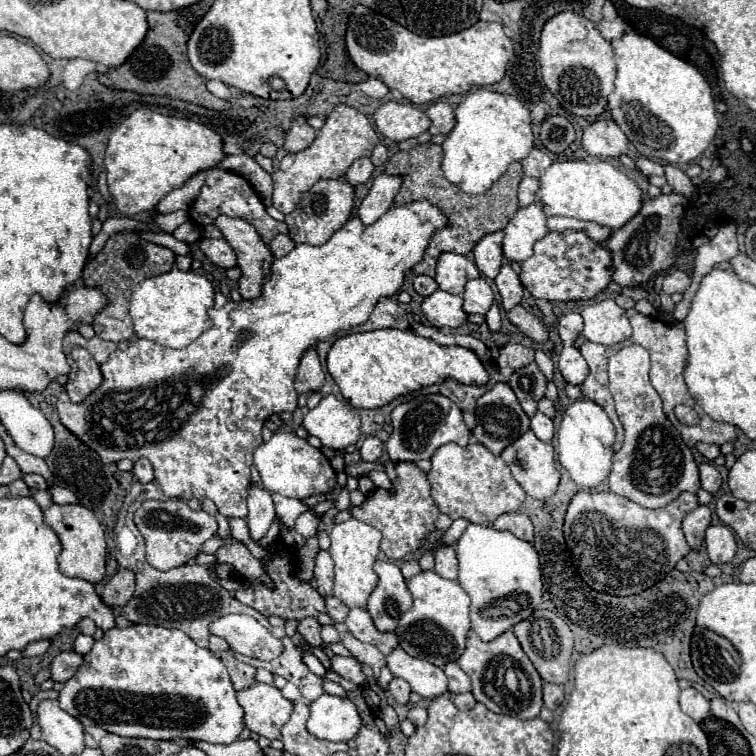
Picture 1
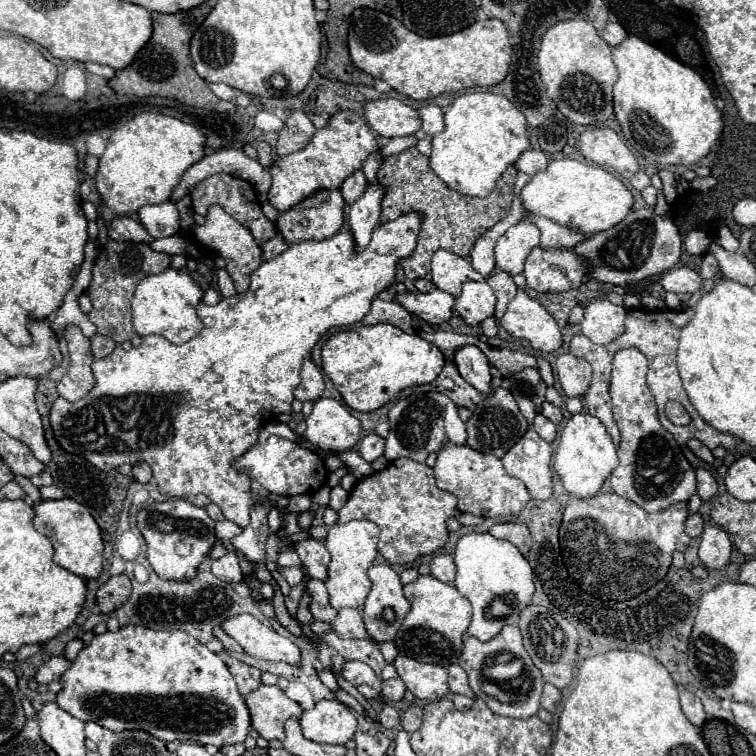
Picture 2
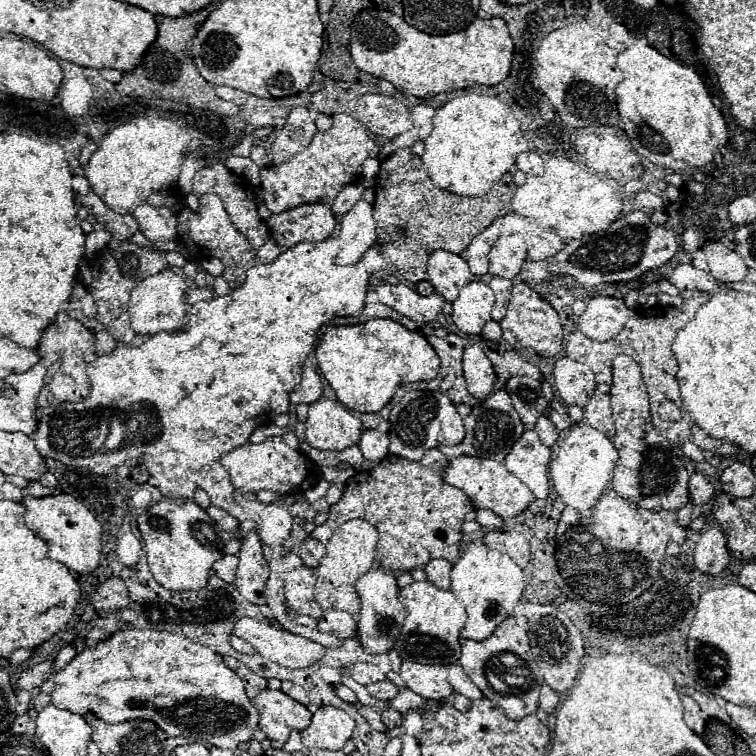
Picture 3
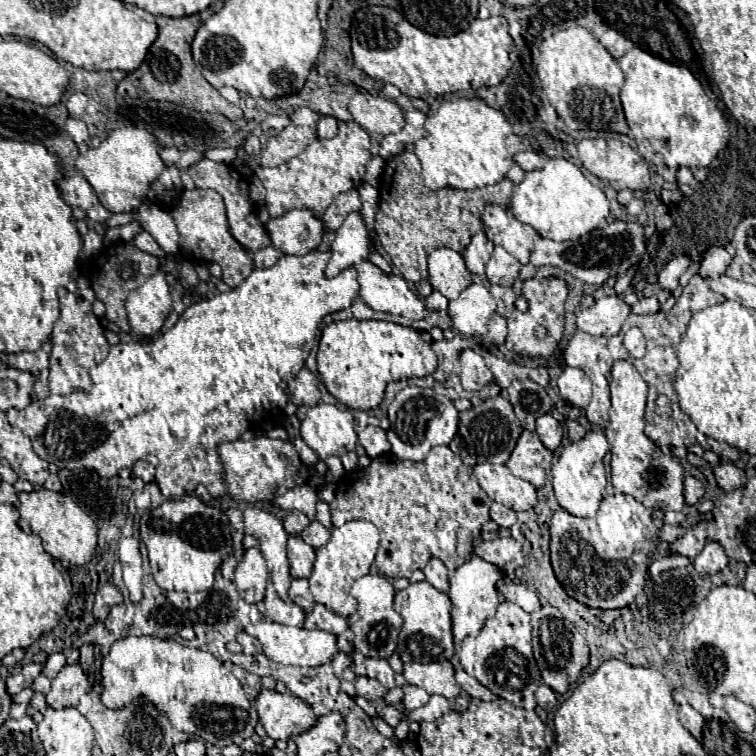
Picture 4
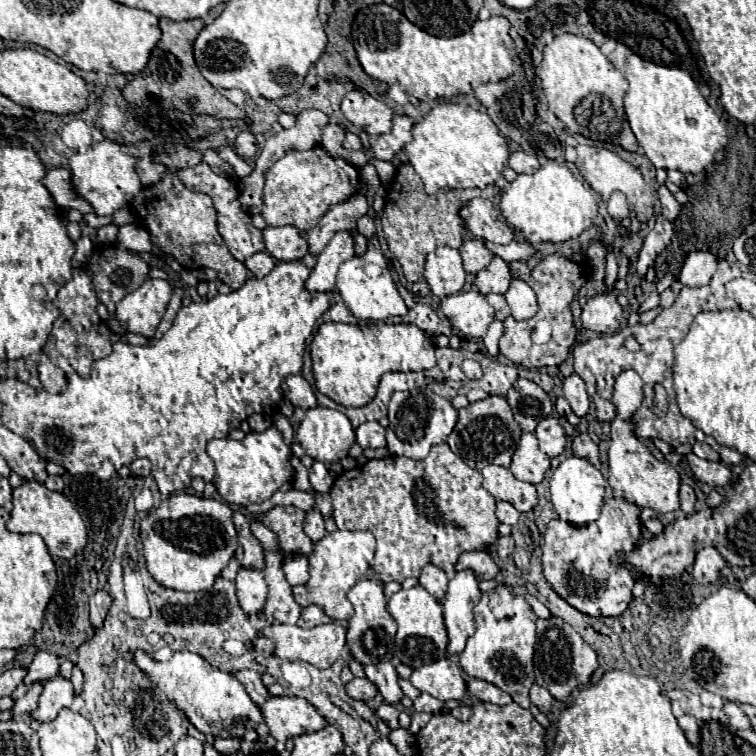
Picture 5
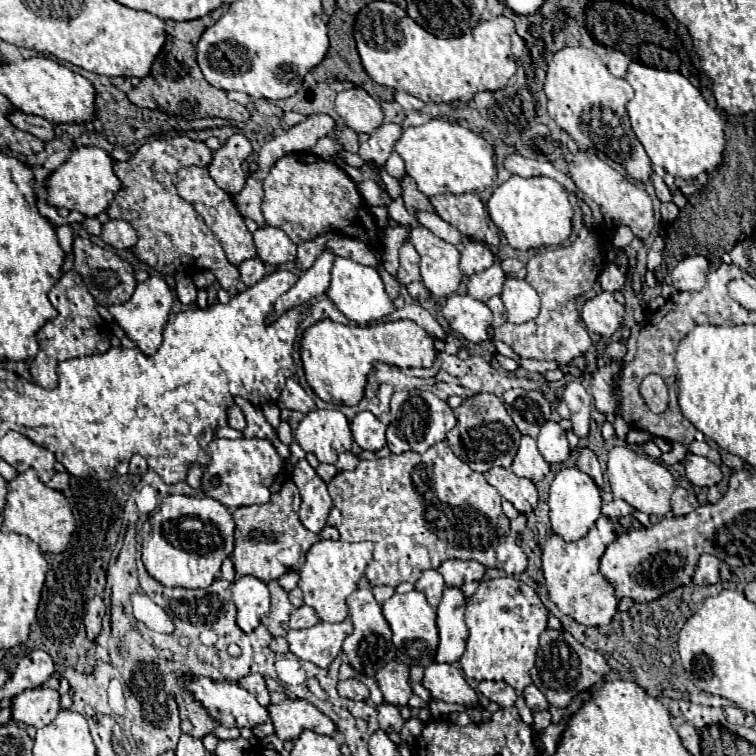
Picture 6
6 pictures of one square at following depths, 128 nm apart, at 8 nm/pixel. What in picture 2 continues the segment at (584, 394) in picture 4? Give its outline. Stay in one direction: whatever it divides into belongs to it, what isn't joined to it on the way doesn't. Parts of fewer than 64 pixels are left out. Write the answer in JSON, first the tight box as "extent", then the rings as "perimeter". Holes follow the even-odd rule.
{"extent":[556,354,592,398],"perimeter":[[[560,354],[556,358],[556,374],[566,396],[582,398],[592,382],[592,368],[586,360],[572,354]]]}

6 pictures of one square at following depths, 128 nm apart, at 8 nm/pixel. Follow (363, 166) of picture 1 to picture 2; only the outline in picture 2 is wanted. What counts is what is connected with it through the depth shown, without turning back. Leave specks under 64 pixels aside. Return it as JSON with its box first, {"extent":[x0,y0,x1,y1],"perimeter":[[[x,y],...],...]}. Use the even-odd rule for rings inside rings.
{"extent":[340,170,368,204],"perimeter":[[[356,170],[356,172],[354,172],[352,176],[348,176],[348,178],[344,180],[344,184],[340,186],[340,192],[342,192],[344,202],[346,202],[346,204],[354,204],[354,202],[364,194],[366,186],[368,186],[368,182],[366,182],[362,170]]]}

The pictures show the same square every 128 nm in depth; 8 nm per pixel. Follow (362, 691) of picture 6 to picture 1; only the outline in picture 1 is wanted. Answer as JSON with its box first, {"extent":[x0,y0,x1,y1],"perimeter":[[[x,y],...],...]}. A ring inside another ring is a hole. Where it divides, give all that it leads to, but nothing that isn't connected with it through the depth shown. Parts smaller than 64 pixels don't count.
{"extent":[388,678,410,704],"perimeter":[[[394,678],[394,680],[388,684],[388,692],[392,694],[392,698],[394,698],[398,704],[408,704],[410,686],[408,686],[406,680],[402,680],[402,678]]]}

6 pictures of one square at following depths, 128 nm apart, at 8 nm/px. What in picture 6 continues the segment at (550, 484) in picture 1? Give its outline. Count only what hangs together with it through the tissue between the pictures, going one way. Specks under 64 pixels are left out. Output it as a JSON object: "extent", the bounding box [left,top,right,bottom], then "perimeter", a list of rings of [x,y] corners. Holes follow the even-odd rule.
{"extent":[512,436,550,482],"perimeter":[[[522,436],[520,448],[518,448],[514,462],[512,462],[512,472],[516,476],[528,478],[532,482],[540,482],[550,472],[550,464],[538,452],[534,438]]]}

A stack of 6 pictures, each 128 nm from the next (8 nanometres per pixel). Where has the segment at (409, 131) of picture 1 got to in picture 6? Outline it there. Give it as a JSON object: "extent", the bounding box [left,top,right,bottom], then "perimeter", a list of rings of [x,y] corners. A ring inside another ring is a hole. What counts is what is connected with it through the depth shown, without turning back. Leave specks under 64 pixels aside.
{"extent":[334,88,384,134],"perimeter":[[[362,88],[342,90],[336,96],[334,106],[340,118],[346,122],[346,126],[358,134],[360,132],[372,134],[382,124],[384,118],[380,104],[374,98],[370,98],[368,92]]]}

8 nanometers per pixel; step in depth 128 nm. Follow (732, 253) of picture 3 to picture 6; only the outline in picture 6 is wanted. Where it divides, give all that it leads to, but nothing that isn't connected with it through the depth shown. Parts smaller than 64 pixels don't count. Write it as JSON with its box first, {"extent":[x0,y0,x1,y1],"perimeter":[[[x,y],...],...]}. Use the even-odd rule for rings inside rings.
{"extent":[670,256,710,290],"perimeter":[[[688,256],[670,272],[672,286],[682,290],[702,290],[706,284],[706,274],[710,270],[710,264],[704,256]]]}

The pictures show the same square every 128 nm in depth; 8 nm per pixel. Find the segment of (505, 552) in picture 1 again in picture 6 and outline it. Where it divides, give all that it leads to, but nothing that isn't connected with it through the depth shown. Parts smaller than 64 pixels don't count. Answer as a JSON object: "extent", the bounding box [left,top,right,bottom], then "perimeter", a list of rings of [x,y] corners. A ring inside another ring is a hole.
{"extent":[434,588,468,664],"perimeter":[[[444,588],[442,602],[436,608],[436,626],[438,626],[438,650],[434,660],[454,664],[460,660],[466,648],[468,628],[464,622],[466,598],[458,588]]]}

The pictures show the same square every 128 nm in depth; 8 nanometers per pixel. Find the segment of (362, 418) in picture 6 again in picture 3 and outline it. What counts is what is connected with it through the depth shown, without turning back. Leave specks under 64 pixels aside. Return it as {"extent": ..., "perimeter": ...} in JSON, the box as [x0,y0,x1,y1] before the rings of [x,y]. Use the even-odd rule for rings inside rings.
{"extent":[360,430,390,464],"perimeter":[[[366,430],[360,438],[360,450],[362,450],[364,458],[370,462],[376,462],[376,464],[386,456],[388,446],[390,446],[390,440],[380,430]]]}

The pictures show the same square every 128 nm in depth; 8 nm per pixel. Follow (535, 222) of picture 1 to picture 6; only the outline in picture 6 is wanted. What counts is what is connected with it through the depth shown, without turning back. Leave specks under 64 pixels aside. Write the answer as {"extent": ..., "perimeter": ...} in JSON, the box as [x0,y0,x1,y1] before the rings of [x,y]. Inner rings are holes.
{"extent":[466,260,506,302],"perimeter":[[[496,260],[488,270],[482,270],[468,278],[468,284],[466,284],[468,296],[480,302],[486,302],[488,298],[498,296],[502,292],[504,280],[506,280],[506,274],[500,268],[500,260]]]}

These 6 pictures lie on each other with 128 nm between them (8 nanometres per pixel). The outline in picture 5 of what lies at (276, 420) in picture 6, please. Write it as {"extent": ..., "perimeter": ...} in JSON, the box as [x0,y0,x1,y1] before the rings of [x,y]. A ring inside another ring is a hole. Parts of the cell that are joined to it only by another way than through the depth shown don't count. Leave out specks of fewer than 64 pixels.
{"extent":[208,424,292,506],"perimeter":[[[272,424],[268,430],[256,434],[246,434],[244,440],[210,440],[208,442],[208,456],[212,458],[216,466],[216,478],[214,486],[224,502],[236,504],[236,506],[250,506],[250,504],[262,504],[268,500],[284,482],[292,480],[292,466],[288,462],[288,456],[292,454],[290,446],[284,444],[282,434]]]}

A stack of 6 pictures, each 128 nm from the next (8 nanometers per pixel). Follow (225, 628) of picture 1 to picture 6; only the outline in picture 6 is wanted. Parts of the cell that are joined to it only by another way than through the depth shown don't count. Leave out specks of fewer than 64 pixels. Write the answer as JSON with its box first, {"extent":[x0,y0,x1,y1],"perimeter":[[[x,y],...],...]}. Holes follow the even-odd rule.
{"extent":[286,620,350,668],"perimeter":[[[350,620],[338,624],[318,622],[306,630],[290,630],[286,634],[286,642],[290,644],[290,652],[298,658],[308,660],[320,668],[328,668],[342,650],[342,642],[350,632]]]}

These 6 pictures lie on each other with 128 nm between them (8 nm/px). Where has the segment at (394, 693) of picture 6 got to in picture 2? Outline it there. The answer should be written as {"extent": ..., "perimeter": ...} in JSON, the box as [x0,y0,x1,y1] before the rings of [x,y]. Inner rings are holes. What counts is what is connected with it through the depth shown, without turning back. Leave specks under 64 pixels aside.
{"extent":[342,662,378,686],"perimeter":[[[346,662],[344,670],[342,670],[342,676],[354,686],[360,686],[360,684],[370,684],[372,686],[374,682],[378,682],[376,672],[364,662]]]}

